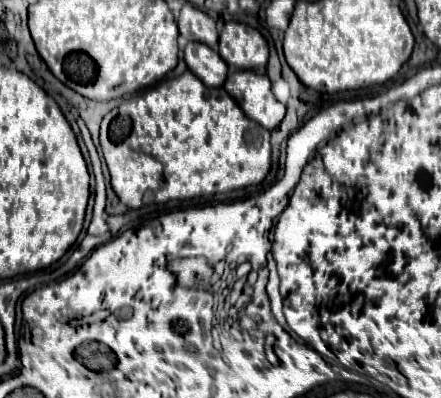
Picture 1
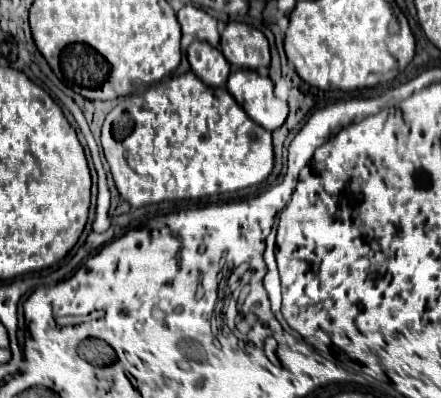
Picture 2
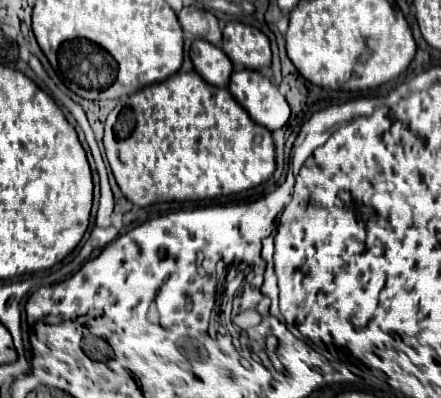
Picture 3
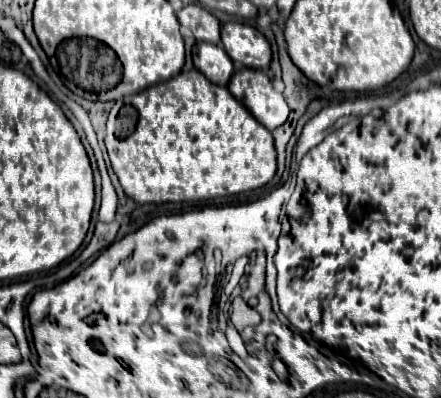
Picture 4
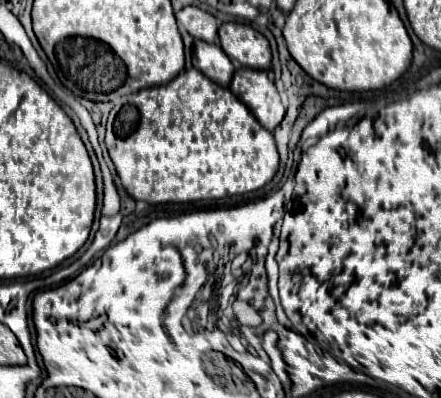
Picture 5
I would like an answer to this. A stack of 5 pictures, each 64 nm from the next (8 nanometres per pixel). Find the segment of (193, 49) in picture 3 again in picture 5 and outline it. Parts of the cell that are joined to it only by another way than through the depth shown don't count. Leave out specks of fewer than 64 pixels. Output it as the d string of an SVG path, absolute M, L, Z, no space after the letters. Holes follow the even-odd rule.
M196 40L192 64L194 64L194 68L204 72L212 82L216 82L220 86L228 86L234 76L232 62L228 60L228 56L224 56L222 48L216 44Z

